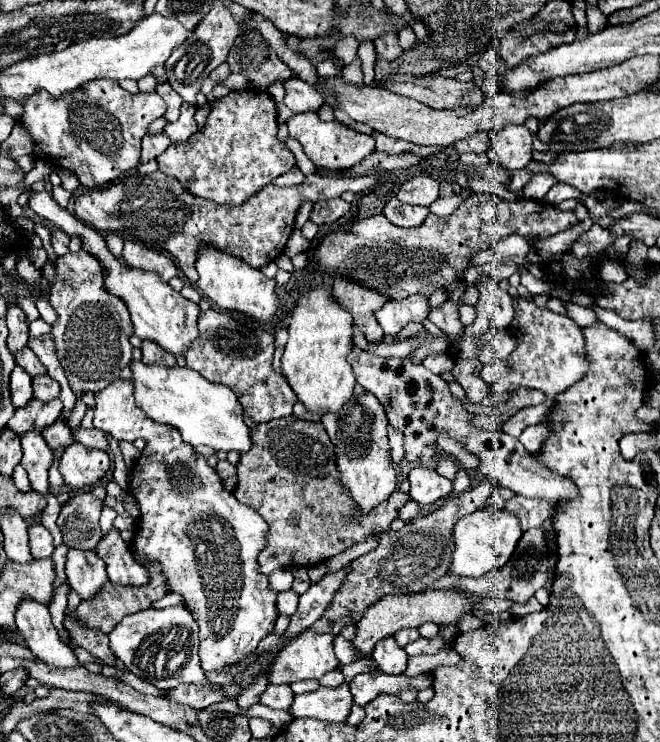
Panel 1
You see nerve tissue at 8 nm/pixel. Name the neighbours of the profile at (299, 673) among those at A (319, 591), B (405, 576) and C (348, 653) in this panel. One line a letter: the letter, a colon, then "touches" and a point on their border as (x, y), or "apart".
A: touches (300, 634)
B: touches (321, 633)
C: touches (334, 650)

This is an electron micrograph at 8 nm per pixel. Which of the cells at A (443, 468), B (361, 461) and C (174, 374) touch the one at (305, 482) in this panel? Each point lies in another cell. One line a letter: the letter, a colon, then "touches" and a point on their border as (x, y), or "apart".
A: apart
B: touches (340, 475)
C: touches (250, 441)

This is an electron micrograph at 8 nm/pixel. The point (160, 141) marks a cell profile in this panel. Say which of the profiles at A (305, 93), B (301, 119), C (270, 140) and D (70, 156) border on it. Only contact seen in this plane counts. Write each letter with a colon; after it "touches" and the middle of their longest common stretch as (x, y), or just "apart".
A: apart
B: apart
C: touches (163, 151)
D: touches (141, 147)

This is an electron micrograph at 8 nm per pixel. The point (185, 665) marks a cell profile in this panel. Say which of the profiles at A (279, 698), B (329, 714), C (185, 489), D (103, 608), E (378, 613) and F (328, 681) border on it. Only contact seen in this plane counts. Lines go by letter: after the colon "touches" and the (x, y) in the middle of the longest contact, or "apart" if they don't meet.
A: apart
B: apart
C: touches (198, 635)
D: touches (126, 616)
E: apart
F: apart

